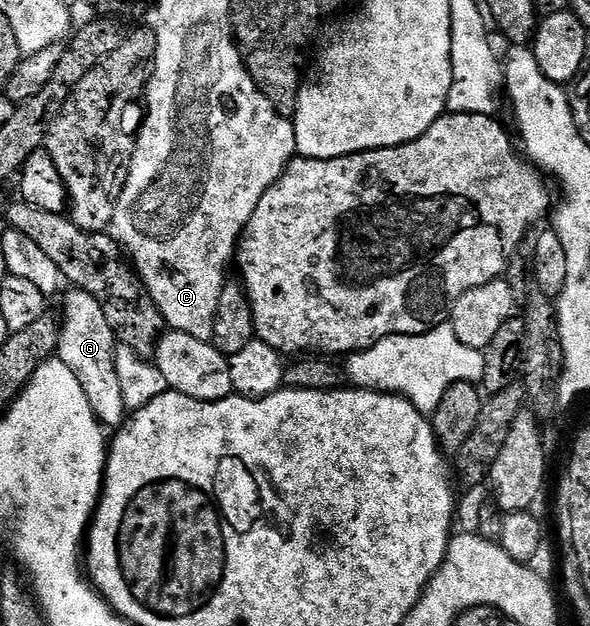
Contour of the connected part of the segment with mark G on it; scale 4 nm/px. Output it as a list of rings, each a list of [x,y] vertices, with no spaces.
[[[71,290],[66,293],[65,299],[67,305],[64,306],[63,312],[67,321],[61,324],[62,341],[57,353],[58,359],[62,360],[65,366],[69,366],[73,374],[77,374],[99,423],[108,429],[119,430],[124,427],[129,411],[125,395],[122,394],[119,360],[117,355],[115,356],[115,329],[111,327],[103,303],[96,293]]]

